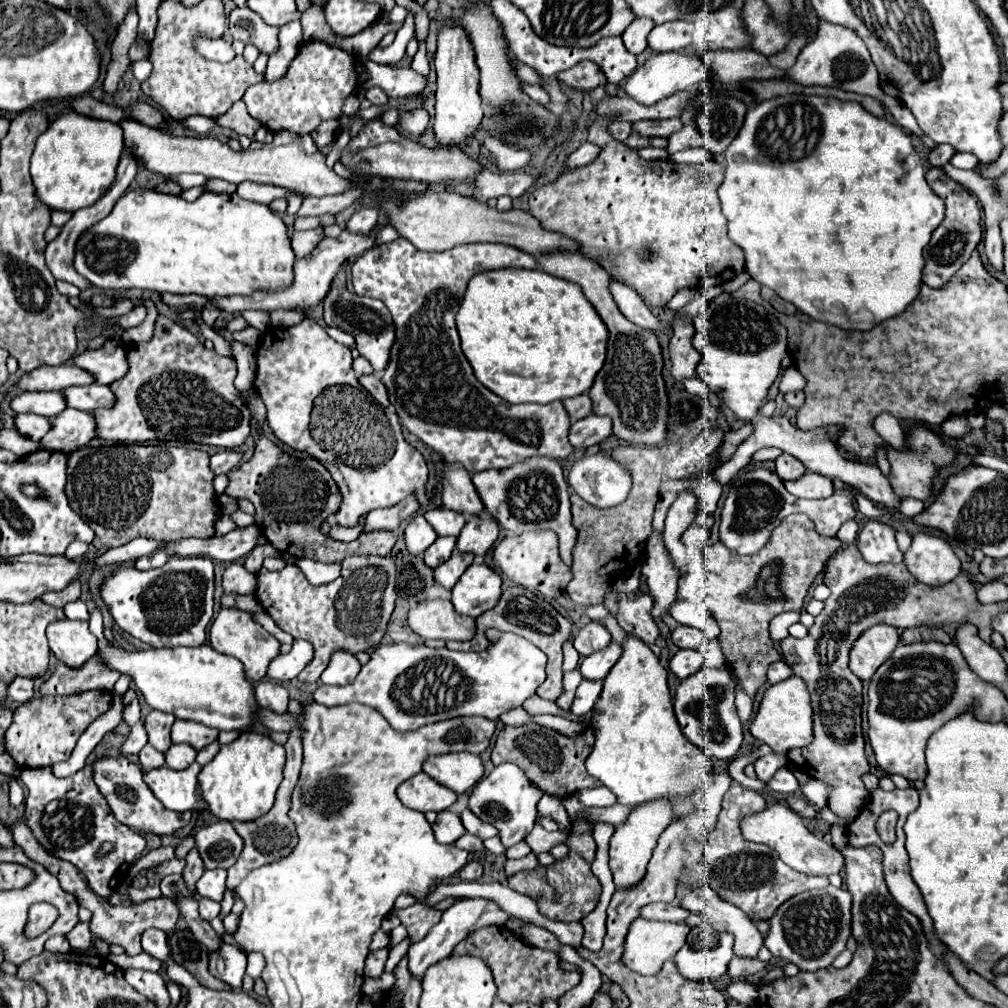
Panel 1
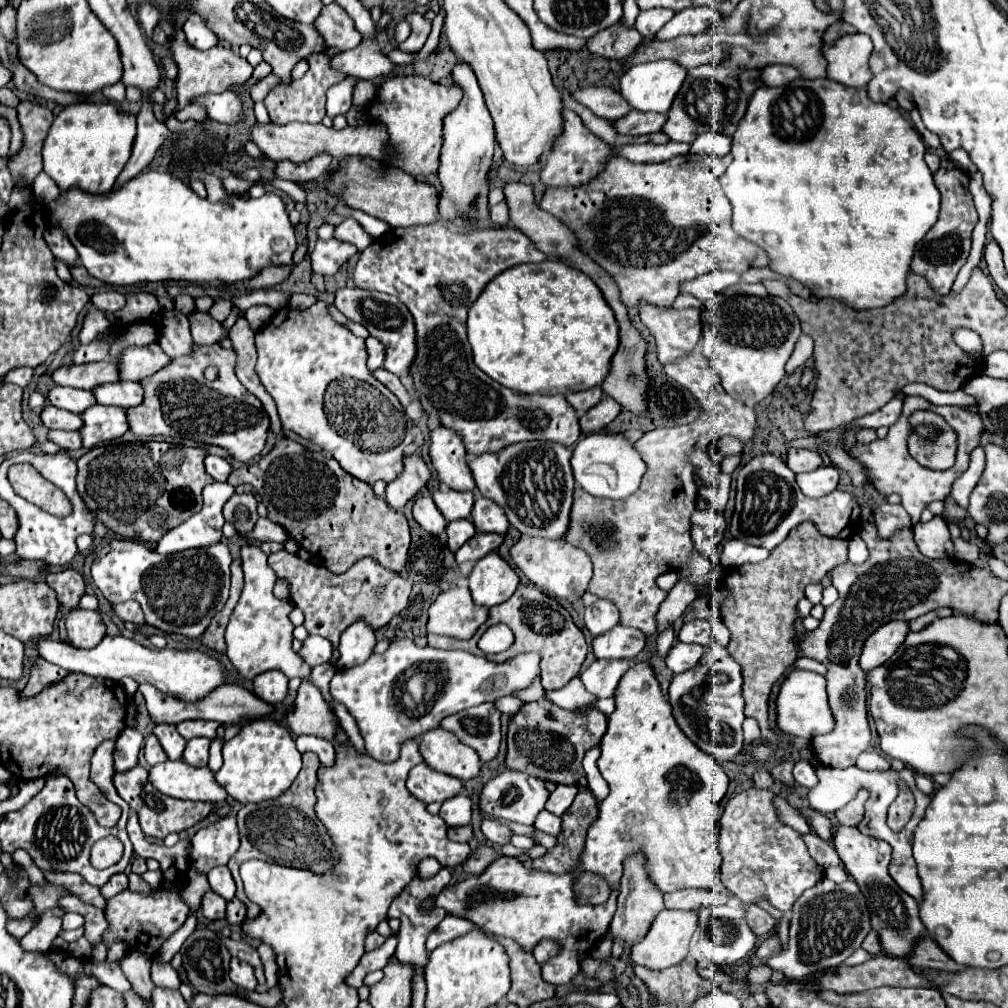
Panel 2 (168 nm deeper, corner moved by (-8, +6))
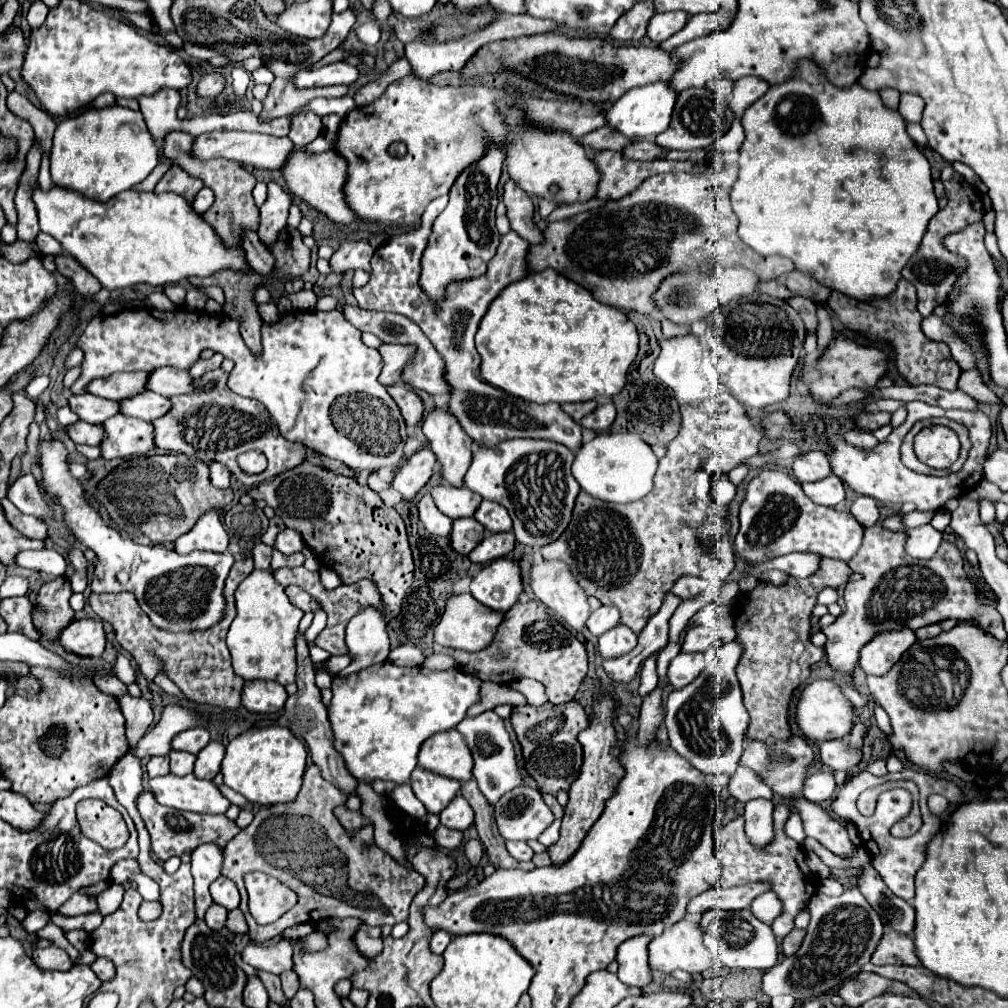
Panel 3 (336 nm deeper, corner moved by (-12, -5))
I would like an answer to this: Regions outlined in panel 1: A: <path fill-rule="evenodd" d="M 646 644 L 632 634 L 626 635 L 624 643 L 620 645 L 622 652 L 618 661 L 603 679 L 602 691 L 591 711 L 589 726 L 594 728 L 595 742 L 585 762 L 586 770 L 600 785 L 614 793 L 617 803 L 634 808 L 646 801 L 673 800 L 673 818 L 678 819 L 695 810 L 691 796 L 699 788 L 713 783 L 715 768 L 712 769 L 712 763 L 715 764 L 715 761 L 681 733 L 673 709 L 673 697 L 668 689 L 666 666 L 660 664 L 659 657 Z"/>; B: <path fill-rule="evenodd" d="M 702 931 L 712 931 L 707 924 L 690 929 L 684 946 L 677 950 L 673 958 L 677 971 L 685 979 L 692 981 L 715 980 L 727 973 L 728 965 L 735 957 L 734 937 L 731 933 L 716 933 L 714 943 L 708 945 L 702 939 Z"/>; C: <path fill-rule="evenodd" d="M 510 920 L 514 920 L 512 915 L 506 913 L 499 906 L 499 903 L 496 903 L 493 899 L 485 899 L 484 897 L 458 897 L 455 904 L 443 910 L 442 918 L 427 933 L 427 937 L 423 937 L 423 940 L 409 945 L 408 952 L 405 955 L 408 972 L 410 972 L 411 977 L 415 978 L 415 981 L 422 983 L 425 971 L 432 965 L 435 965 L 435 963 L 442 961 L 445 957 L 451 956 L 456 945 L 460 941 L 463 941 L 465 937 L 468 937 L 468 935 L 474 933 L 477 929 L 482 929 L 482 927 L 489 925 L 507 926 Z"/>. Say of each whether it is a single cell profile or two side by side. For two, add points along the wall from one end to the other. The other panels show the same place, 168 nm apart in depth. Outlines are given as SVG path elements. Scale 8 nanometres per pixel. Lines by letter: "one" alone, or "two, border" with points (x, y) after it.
A: one
B: one
C: one

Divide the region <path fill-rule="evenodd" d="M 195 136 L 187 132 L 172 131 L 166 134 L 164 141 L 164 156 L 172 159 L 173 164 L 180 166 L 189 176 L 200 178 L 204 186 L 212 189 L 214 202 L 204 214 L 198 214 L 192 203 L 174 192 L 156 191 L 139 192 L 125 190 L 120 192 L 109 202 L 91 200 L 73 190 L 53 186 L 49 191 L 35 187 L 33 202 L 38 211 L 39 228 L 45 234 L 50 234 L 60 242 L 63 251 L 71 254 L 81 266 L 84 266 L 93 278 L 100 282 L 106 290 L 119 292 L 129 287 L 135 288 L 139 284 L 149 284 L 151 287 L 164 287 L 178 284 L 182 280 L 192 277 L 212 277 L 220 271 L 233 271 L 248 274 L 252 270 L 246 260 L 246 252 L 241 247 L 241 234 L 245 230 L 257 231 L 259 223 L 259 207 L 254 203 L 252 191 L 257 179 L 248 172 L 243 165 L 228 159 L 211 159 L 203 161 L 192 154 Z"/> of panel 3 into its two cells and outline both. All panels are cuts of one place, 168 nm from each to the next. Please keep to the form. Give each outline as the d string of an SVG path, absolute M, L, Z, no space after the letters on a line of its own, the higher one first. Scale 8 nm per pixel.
M172 131L166 134L164 141L164 156L172 159L173 164L180 166L189 176L200 178L204 186L212 189L215 196L214 202L204 214L202 218L210 223L216 233L222 237L224 242L230 247L241 246L241 234L245 230L257 231L259 223L259 207L254 203L252 191L257 184L257 179L253 174L248 172L243 165L228 159L211 159L203 161L197 159L192 154L195 136L187 134L187 132Z
M56 185L49 191L43 191L37 186L33 191L33 202L38 211L40 230L60 242L63 251L71 254L100 282L102 288L110 292L135 288L139 284L164 287L178 284L182 280L189 281L192 277L212 277L220 271L248 274L252 270L244 248L227 245L214 227L192 207L192 203L174 192L139 192L129 189L120 192L109 202L102 203Z

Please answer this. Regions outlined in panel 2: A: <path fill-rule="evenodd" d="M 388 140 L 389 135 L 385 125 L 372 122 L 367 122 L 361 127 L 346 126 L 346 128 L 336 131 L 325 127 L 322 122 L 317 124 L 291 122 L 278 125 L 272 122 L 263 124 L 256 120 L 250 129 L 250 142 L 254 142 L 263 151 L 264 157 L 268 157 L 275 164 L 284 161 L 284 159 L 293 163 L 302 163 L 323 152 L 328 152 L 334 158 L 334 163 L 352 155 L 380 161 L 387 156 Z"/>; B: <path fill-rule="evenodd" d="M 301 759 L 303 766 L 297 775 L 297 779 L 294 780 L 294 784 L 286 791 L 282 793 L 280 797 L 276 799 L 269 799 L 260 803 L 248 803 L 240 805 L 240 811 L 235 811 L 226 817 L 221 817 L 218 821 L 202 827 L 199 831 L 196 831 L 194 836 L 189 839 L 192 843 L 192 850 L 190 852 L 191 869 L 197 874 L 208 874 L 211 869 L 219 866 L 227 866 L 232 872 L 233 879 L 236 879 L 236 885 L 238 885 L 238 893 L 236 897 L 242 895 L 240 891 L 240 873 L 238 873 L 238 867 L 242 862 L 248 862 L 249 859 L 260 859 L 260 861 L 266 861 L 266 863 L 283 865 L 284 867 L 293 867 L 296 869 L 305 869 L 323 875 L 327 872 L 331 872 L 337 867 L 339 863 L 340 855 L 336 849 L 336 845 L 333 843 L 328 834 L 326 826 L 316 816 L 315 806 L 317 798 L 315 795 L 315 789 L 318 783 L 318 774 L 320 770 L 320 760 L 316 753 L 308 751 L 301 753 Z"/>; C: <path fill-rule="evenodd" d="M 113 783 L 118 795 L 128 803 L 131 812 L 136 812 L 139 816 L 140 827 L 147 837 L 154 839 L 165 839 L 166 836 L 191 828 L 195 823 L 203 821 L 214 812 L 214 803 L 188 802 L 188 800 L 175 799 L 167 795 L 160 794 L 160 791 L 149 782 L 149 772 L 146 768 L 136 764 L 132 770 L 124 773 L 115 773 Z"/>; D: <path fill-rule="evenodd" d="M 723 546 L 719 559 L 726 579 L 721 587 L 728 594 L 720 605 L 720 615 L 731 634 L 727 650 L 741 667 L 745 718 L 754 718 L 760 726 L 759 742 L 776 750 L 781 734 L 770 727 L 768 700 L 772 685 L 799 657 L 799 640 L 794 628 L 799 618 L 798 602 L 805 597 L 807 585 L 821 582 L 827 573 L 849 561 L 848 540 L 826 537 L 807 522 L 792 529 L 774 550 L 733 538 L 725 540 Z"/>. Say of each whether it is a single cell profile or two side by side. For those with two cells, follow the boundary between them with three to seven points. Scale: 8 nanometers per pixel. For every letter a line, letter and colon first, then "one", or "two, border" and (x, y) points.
A: one
B: two, border (235, 812), (239, 846), (227, 860), (227, 865)
C: one
D: two, border (771, 550), (770, 554), (759, 562), (748, 562), (725, 571)

